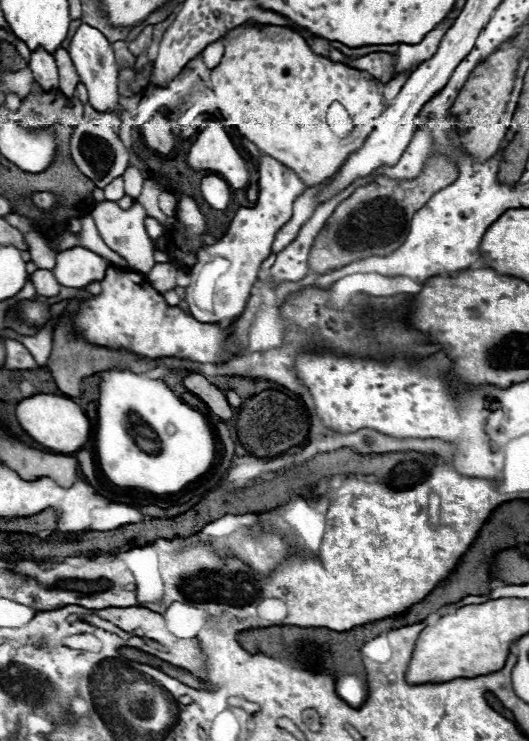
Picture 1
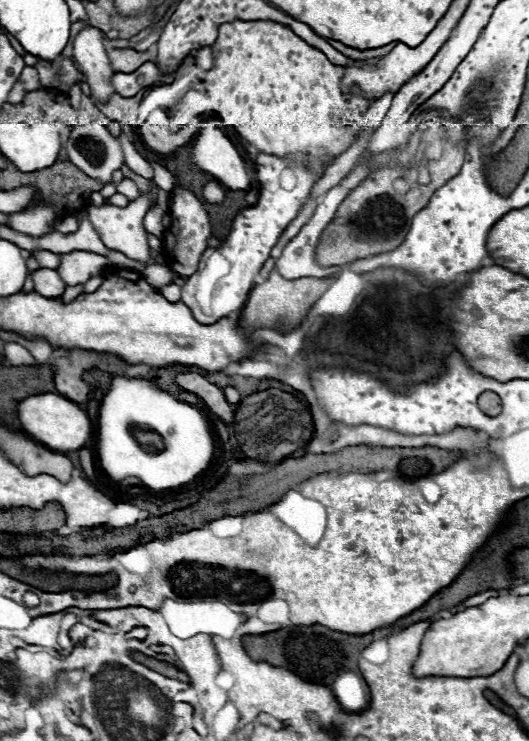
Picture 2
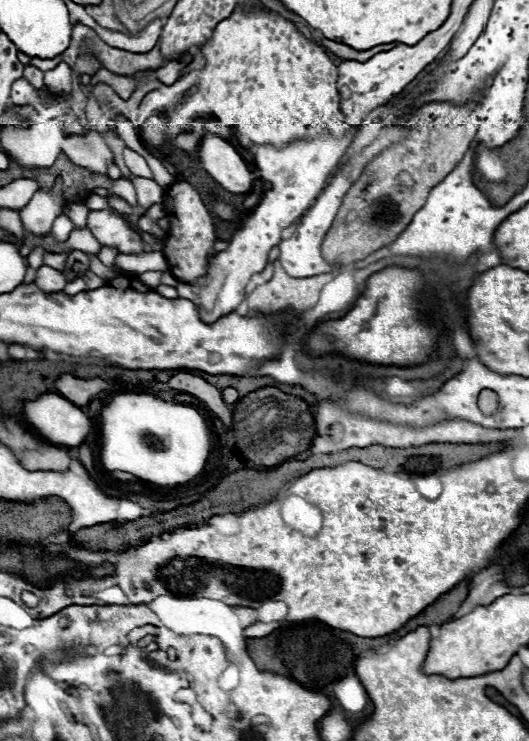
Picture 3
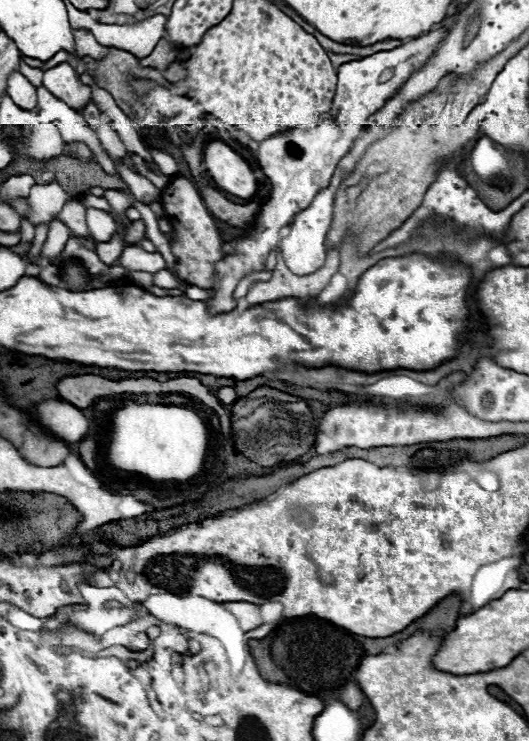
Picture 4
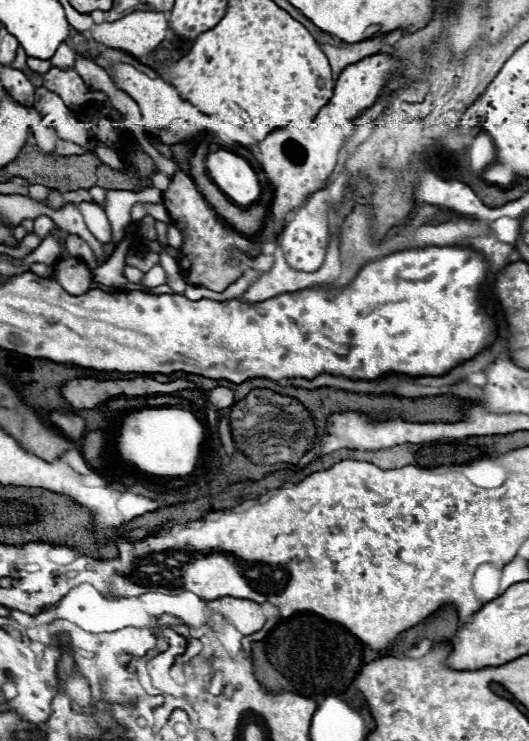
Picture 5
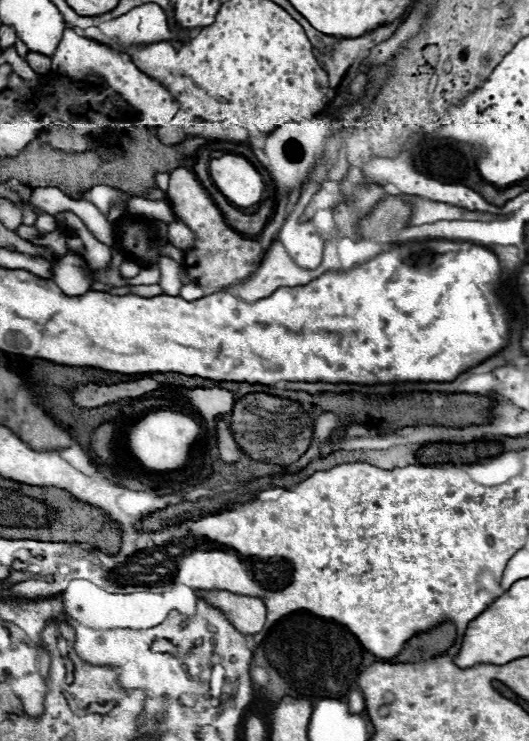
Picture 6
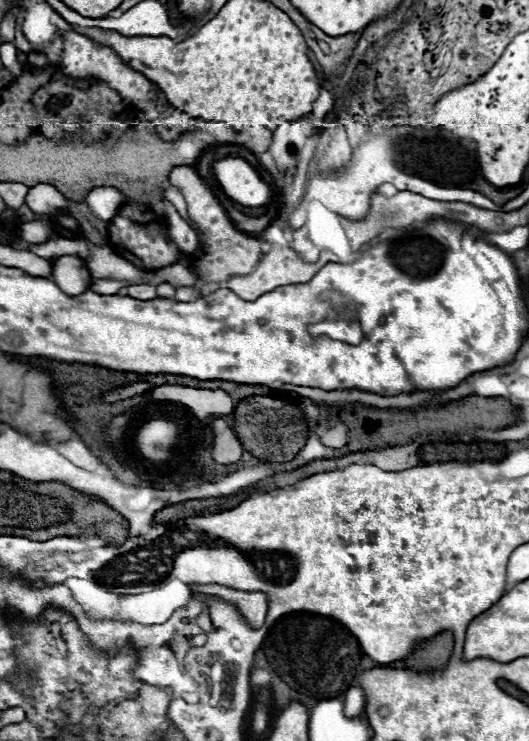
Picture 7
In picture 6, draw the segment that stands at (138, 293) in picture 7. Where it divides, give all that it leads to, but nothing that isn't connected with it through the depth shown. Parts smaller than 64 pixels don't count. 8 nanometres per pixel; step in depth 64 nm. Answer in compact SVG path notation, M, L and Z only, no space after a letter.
M150 284L150 286L130 286L130 292L142 298L152 298L152 296L160 296L162 288L158 284Z

